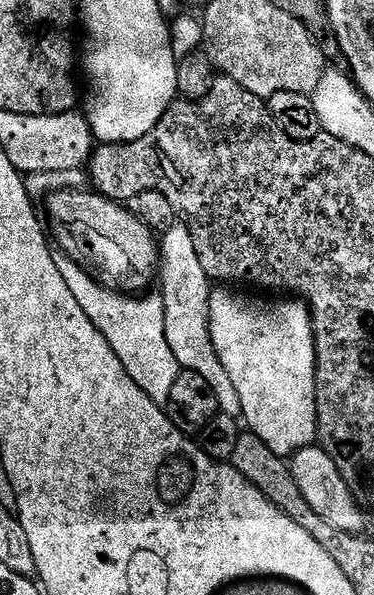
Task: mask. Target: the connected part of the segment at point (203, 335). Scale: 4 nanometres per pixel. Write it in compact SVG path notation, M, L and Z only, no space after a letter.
M177 223L161 237L161 296L165 303L165 339L169 339L169 347L173 355L177 355L180 370L197 371L213 395L217 395L219 412L230 417L242 418L241 398L225 372L225 363L217 355L211 338L209 327L209 299L213 282L205 275L205 267L201 267L201 259L197 255L197 247L193 247L193 235L186 224Z

